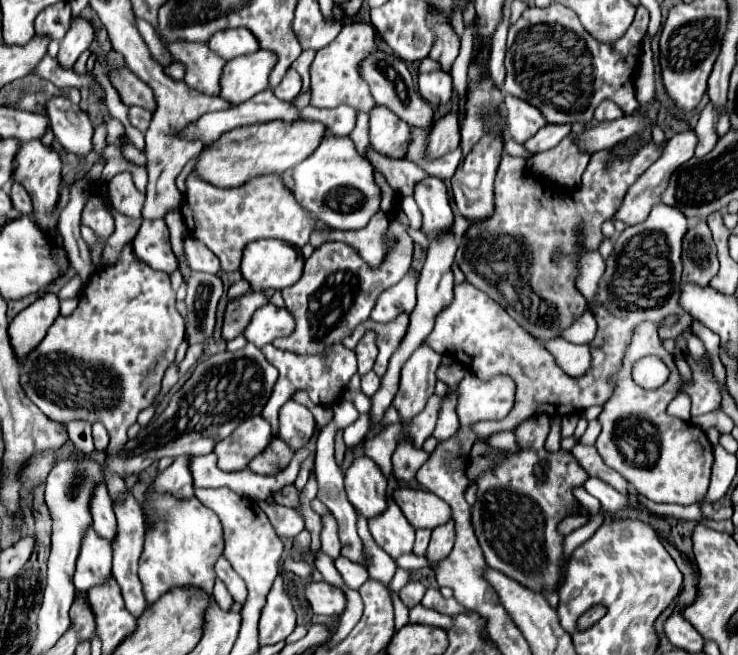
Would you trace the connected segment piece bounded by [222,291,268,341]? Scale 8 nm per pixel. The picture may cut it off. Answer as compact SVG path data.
M250 291L242 297L236 297L228 303L226 307L226 313L224 313L224 325L222 325L222 339L224 341L230 341L238 335L244 333L244 329L248 327L254 311L262 305L266 305L266 297L264 293L256 293L256 291Z

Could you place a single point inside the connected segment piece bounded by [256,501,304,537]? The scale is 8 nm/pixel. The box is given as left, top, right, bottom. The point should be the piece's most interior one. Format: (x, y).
(288, 522)

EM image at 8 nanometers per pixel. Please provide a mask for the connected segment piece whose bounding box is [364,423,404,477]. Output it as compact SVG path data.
M396 423L396 425L390 425L388 429L384 429L374 439L366 439L366 443L364 443L364 455L374 459L386 477L390 477L390 473L392 473L390 457L396 449L396 441L400 439L400 435L404 435L404 427L400 427L400 423Z

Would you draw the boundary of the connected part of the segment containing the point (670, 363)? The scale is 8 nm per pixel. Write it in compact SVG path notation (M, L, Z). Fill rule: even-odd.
M642 323L636 329L626 351L624 367L614 381L616 393L606 401L604 411L598 417L602 433L596 439L596 449L604 463L618 471L640 495L652 499L654 503L692 505L702 501L708 491L710 467L714 461L712 445L700 427L666 413L668 403L678 395L680 373L674 365L674 357L662 349L656 325ZM646 355L660 357L670 369L668 381L658 389L642 389L632 379L632 365Z

